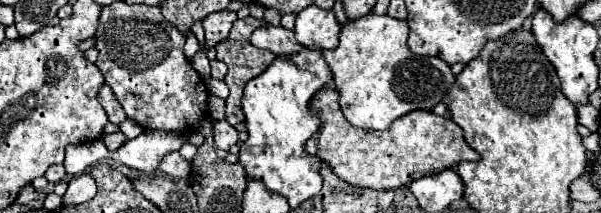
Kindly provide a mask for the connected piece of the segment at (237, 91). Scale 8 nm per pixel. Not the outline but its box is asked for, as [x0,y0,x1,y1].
[216,17,276,125]

